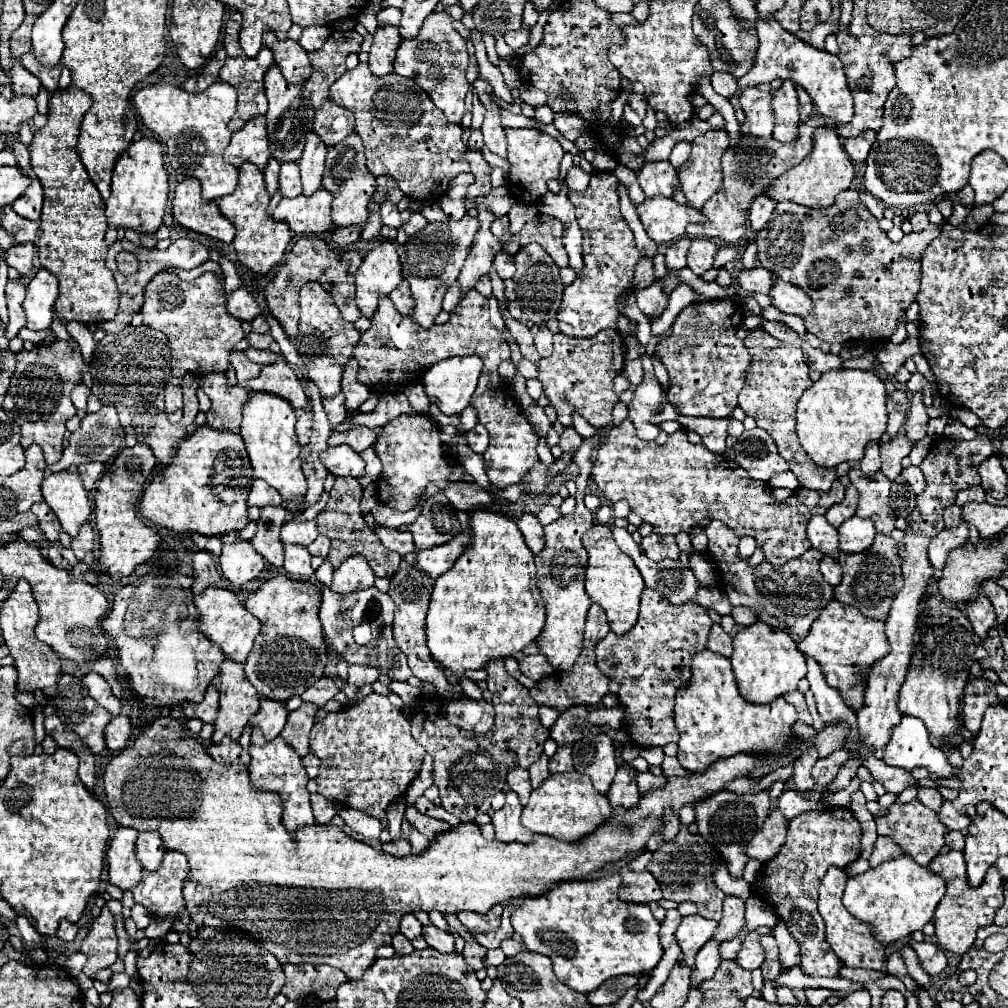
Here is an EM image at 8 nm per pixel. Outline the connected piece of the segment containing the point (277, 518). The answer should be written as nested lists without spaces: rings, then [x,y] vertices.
[[[263,506],[261,518],[257,522],[257,534],[251,540],[253,548],[275,568],[283,566],[283,544],[277,538],[283,522],[285,522],[283,506]]]

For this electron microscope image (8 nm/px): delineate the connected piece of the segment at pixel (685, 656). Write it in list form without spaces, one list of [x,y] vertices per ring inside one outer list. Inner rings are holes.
[[[645,588],[641,596],[639,622],[629,634],[607,634],[595,648],[601,672],[619,682],[619,704],[625,708],[625,732],[629,740],[641,748],[665,746],[677,742],[677,726],[673,720],[673,698],[685,676],[677,676],[691,666],[691,656],[707,646],[713,620],[697,602],[671,606],[655,590]],[[683,666],[683,668],[679,668]]]

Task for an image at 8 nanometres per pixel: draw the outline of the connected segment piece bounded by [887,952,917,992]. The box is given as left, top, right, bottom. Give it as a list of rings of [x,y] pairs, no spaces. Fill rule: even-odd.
[[[893,952],[893,954],[889,954],[889,958],[887,958],[887,972],[891,974],[891,976],[897,976],[897,978],[901,978],[903,982],[905,982],[905,986],[907,986],[907,990],[915,990],[915,980],[907,974],[907,970],[905,970],[905,964],[903,964],[903,958],[901,958],[901,954],[899,952]]]

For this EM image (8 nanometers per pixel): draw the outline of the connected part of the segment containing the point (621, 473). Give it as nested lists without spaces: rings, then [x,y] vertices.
[[[629,420],[613,426],[601,440],[591,478],[607,500],[627,500],[631,510],[637,512],[643,522],[655,526],[657,534],[689,532],[693,524],[711,516],[733,528],[739,536],[757,538],[759,548],[765,552],[765,560],[775,566],[809,550],[811,542],[805,534],[809,518],[813,514],[825,514],[845,496],[845,486],[835,480],[829,492],[799,488],[789,500],[777,502],[765,482],[749,478],[741,466],[709,452],[703,444],[691,444],[685,430],[675,432],[663,446],[659,446],[655,440],[645,442],[635,438],[635,426]]]

